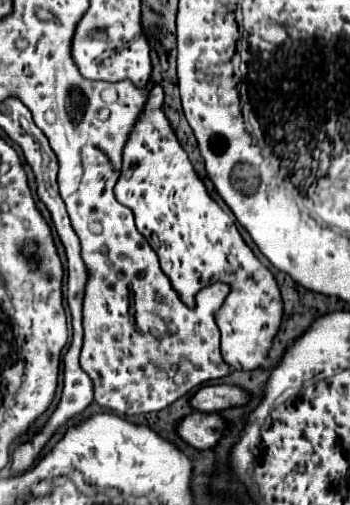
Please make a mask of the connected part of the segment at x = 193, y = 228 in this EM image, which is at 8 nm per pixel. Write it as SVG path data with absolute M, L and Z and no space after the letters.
M152 87L146 107L148 119L142 119L136 127L132 127L132 135L128 135L128 143L124 145L122 173L114 187L114 195L122 205L140 211L140 219L156 219L156 253L160 257L160 267L170 277L172 287L188 307L196 305L195 297L202 287L216 281L232 283L228 299L216 312L216 323L221 334L220 350L224 361L232 369L252 371L264 361L280 327L280 291L274 275L246 245L234 221L226 215L226 211L222 211L224 209L218 207L212 195L208 195L162 113L162 101L164 89Z

